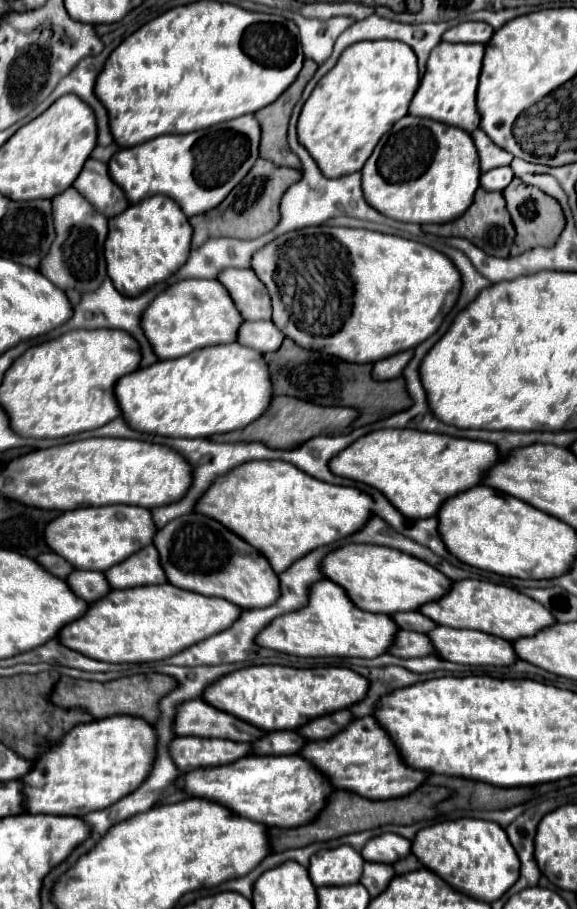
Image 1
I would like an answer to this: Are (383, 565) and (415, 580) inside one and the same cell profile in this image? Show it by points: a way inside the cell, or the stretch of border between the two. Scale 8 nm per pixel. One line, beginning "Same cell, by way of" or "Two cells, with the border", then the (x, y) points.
Same cell, by way of (399, 568)

